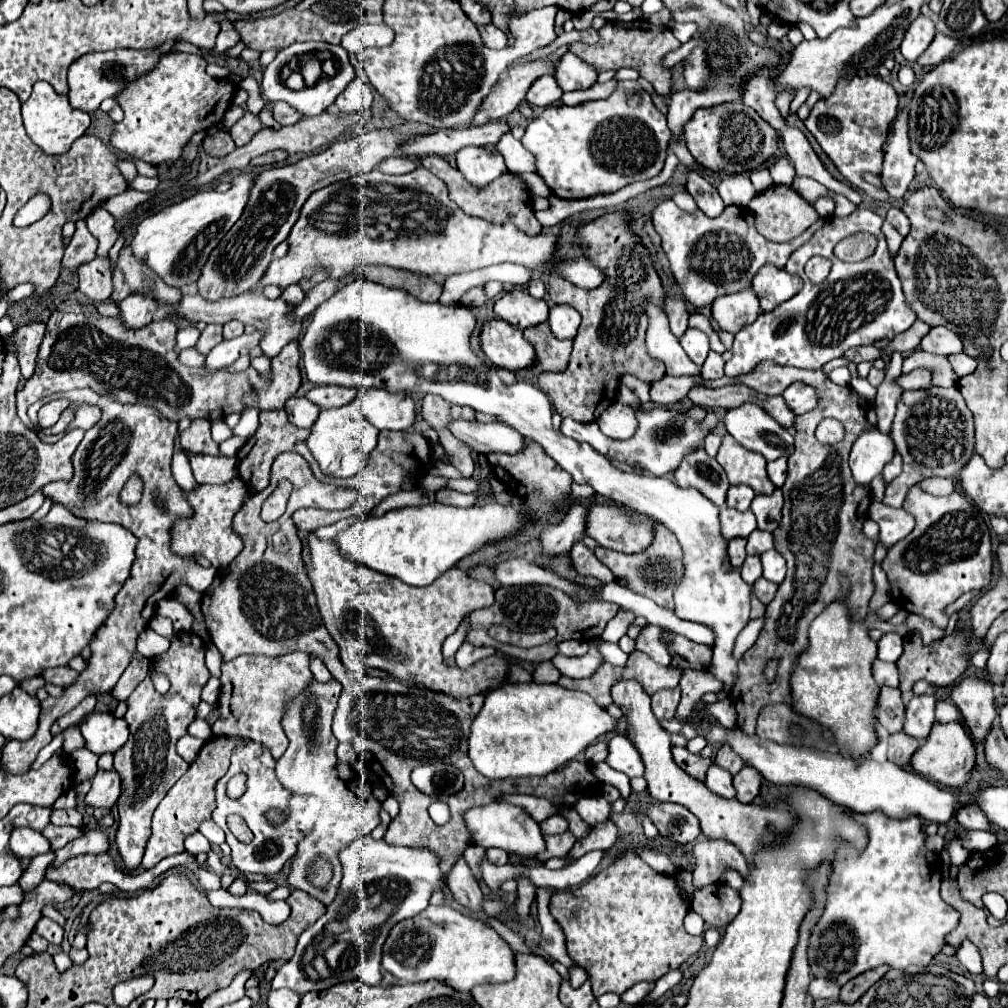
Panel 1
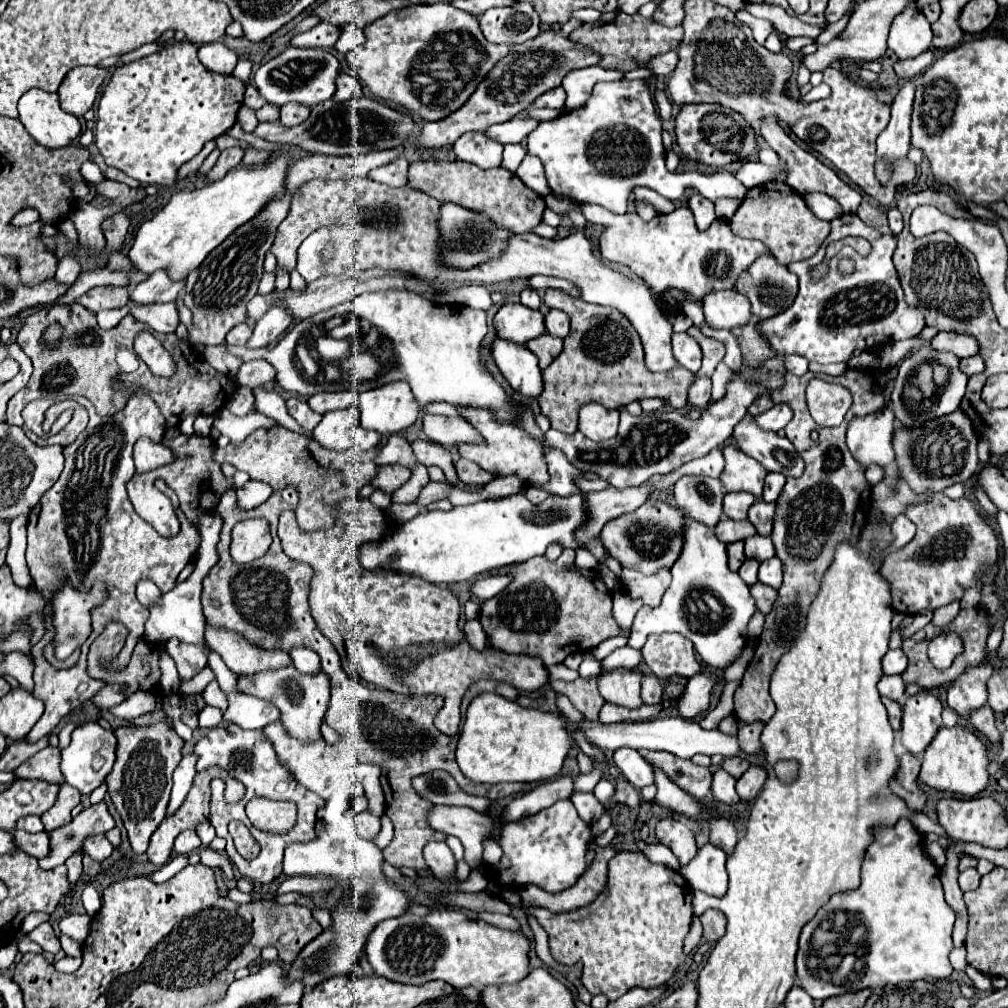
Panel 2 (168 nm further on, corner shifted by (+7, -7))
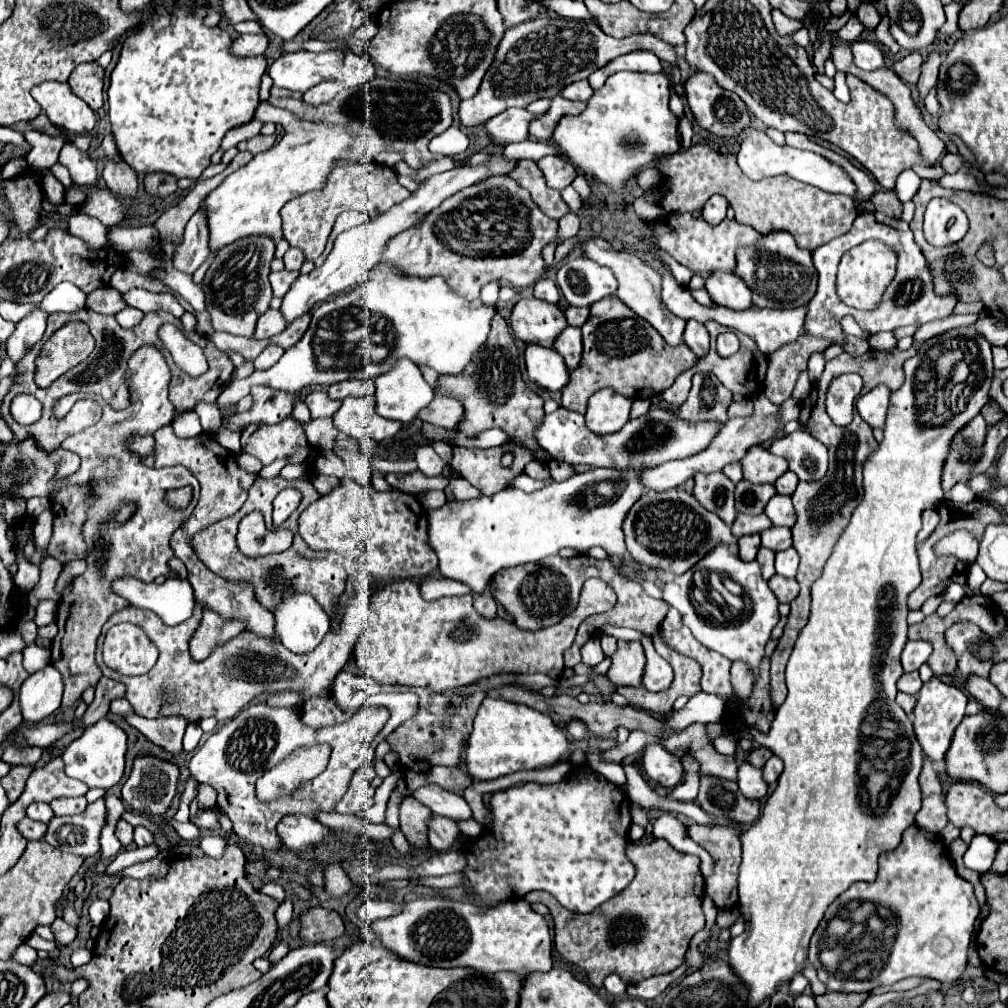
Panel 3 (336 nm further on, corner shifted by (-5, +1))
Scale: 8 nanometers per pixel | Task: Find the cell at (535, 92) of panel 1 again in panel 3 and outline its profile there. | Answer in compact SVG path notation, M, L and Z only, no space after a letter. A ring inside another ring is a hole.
M579 80L579 82L563 88L561 96L567 100L589 100L593 96L593 92L591 92L591 86L587 84L587 80Z

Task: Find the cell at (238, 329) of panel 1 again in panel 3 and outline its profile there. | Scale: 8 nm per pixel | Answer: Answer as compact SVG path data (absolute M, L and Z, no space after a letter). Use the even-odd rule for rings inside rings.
M267 310L265 314L259 316L257 326L255 326L255 338L271 338L279 332L283 332L287 326L287 322L283 320L281 312L277 310Z

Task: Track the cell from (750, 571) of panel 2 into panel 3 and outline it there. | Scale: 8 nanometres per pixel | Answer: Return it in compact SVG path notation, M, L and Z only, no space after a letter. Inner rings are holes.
M759 548L757 562L759 562L759 566L761 566L761 574L763 574L763 578L769 580L769 578L775 574L775 568L773 568L775 552L771 552L771 550L767 550L767 548Z

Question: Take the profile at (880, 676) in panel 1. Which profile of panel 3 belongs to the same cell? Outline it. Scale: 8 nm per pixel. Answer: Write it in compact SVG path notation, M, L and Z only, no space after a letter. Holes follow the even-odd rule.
M909 672L909 674L903 674L899 680L897 680L897 688L905 694L917 694L921 690L923 682L919 678L919 672Z

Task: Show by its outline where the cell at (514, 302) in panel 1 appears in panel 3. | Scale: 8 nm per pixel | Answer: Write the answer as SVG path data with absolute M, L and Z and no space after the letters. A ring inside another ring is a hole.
M537 298L519 300L511 314L513 334L531 344L553 346L555 336L567 326L565 314L557 304L547 304Z

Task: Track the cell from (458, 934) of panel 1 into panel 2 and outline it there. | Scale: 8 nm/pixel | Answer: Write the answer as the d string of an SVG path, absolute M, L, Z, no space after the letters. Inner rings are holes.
M439 908L425 916L403 914L383 920L367 936L365 954L375 974L401 984L445 980L455 988L513 984L527 976L529 940L517 930L503 930L483 920L469 920L463 912Z

